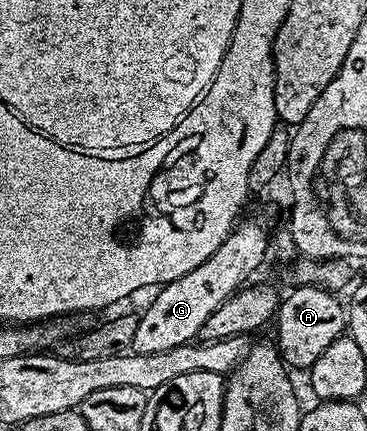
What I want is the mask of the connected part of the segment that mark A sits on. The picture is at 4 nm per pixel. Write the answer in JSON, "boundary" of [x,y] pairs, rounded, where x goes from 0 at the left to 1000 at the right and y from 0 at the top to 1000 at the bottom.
{"boundary":[[[809,664],[807,675],[777,682],[752,726],[747,794],[763,807],[763,831],[787,854],[837,856],[877,828],[899,796],[924,787],[943,768],[943,712],[924,682],[888,675],[880,666]]]}

